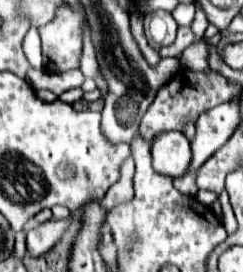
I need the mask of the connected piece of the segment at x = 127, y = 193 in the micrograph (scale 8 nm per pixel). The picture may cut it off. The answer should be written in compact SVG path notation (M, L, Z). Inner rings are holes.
M128 158L122 166L122 178L108 188L106 196L100 200L103 208L111 210L116 204L124 204L128 200L132 200L134 190L132 190L132 176L134 176L134 160Z

